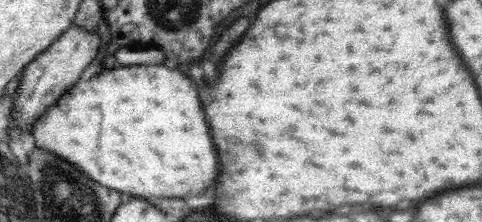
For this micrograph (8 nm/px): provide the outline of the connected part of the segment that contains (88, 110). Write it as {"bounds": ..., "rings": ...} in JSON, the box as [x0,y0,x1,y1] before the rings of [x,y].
{"bounds":[33,66,219,198],"rings":[[[118,66],[101,71],[91,80],[79,80],[59,104],[50,107],[33,128],[35,146],[59,152],[81,166],[103,186],[145,198],[199,196],[217,184],[219,160],[209,124],[191,80],[167,66]]]}

